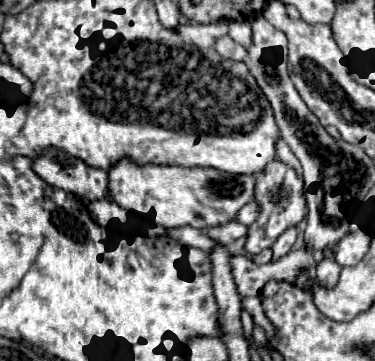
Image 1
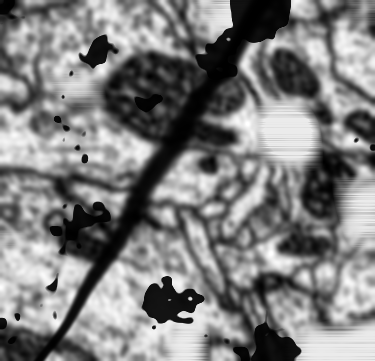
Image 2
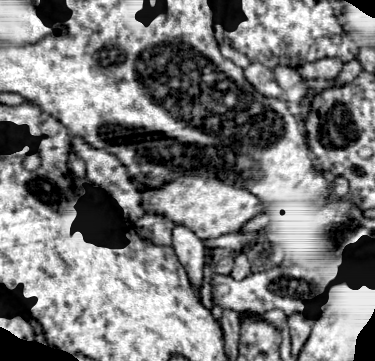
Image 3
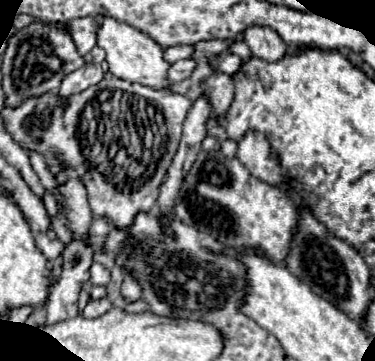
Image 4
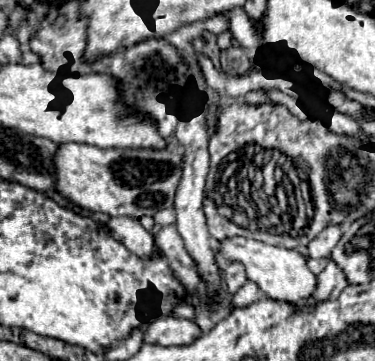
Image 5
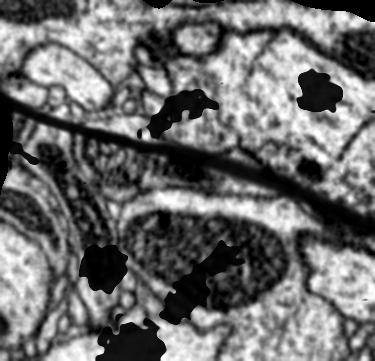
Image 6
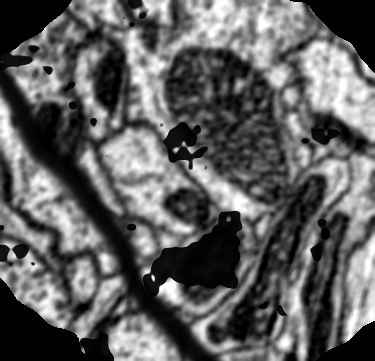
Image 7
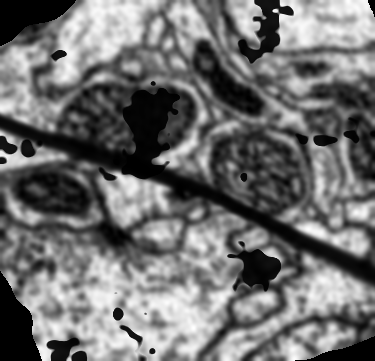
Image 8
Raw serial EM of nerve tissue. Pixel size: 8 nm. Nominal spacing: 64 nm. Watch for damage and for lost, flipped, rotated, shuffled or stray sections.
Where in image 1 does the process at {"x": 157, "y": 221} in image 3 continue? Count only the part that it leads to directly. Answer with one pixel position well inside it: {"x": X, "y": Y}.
{"x": 191, "y": 237}

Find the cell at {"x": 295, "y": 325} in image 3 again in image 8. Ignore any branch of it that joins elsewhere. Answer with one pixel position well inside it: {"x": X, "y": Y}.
{"x": 337, "y": 219}

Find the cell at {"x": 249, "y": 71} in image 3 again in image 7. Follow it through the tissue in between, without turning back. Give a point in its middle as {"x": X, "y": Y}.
{"x": 304, "y": 155}

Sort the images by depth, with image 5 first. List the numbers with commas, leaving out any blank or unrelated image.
5, 4, 8, 6, 7, 1, 2, 3

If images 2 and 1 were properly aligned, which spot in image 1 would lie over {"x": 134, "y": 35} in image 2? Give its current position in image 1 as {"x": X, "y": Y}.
{"x": 123, "y": 26}

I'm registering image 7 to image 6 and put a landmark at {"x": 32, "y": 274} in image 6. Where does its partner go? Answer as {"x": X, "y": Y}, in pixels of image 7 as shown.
{"x": 369, "y": 229}

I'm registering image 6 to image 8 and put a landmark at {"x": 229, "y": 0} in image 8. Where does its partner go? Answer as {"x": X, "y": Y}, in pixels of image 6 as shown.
{"x": 51, "y": 307}

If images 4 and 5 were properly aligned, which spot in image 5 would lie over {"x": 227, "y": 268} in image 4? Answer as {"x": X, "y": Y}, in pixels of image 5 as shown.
{"x": 123, "y": 125}

